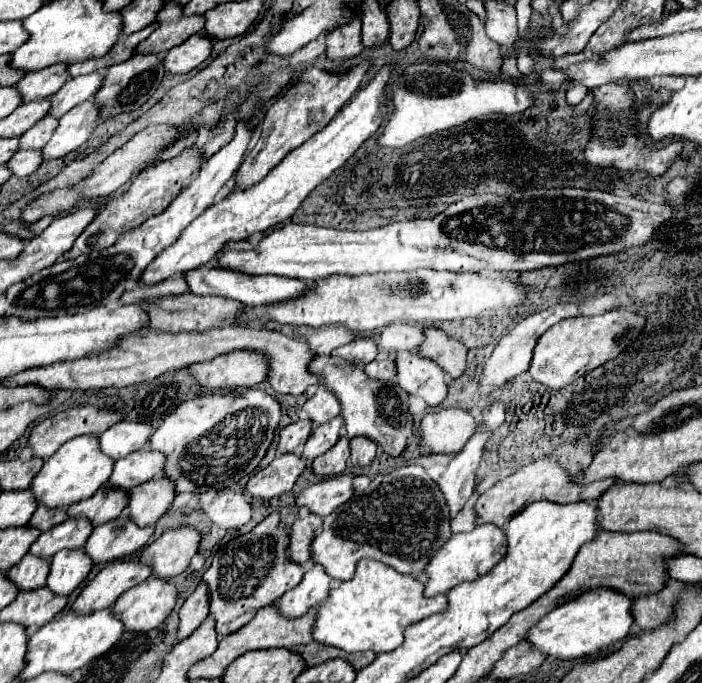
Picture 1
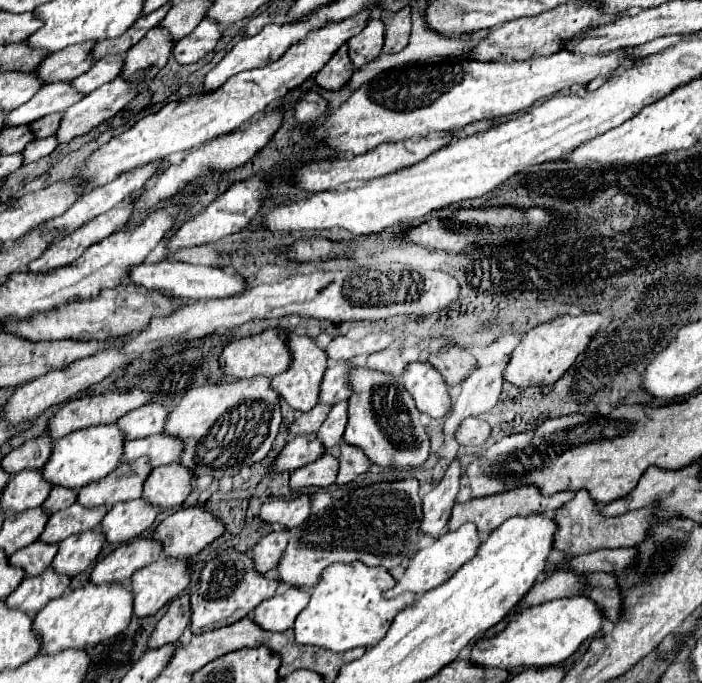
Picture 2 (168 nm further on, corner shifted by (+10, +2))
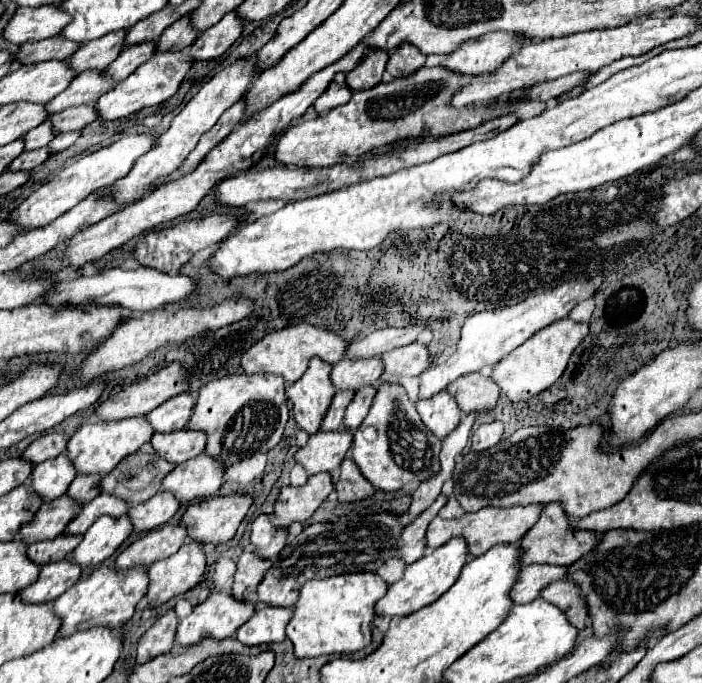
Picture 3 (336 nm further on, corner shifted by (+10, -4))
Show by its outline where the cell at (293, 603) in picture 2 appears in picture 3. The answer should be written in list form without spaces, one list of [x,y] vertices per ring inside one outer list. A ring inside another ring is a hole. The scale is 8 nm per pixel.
[[[263,607],[253,613],[253,617],[237,631],[237,639],[247,645],[269,645],[285,639],[285,627],[293,615],[293,609],[283,607]]]

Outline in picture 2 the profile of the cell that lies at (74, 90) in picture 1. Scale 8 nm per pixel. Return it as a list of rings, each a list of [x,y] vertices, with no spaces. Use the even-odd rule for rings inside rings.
[[[113,55],[113,57],[103,57],[99,61],[93,63],[93,67],[89,71],[85,71],[83,75],[79,75],[77,79],[71,81],[71,87],[77,89],[79,93],[91,93],[93,89],[113,81],[119,71],[123,67],[123,57],[121,55]]]

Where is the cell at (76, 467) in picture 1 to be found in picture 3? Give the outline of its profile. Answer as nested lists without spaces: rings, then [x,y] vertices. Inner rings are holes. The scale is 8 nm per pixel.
[[[129,417],[123,421],[93,421],[83,425],[67,445],[69,459],[73,461],[77,473],[89,475],[89,473],[99,473],[107,475],[109,471],[115,469],[115,465],[129,453],[135,453],[141,445],[149,443],[153,437],[153,427],[149,427],[149,421],[145,417]]]

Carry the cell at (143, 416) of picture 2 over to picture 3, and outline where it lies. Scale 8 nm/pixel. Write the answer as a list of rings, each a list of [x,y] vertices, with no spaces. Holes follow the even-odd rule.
[[[181,393],[177,397],[171,397],[157,409],[153,409],[147,415],[147,419],[151,421],[155,431],[163,431],[163,433],[177,431],[187,427],[193,407],[195,407],[195,397],[191,393]]]

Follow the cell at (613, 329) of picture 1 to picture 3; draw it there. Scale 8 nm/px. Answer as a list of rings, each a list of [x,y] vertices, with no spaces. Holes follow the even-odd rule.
[[[565,317],[561,321],[555,321],[549,327],[537,331],[537,335],[529,337],[529,341],[525,341],[521,347],[517,347],[513,353],[509,353],[505,359],[501,359],[493,367],[491,379],[499,385],[499,389],[513,403],[527,401],[529,397],[549,389],[563,375],[563,369],[567,367],[567,361],[569,361],[571,353],[585,339],[587,333],[589,333],[587,323],[577,323],[569,317]]]

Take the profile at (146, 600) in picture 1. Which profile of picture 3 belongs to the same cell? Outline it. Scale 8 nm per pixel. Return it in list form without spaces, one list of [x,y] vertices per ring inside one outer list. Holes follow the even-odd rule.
[[[189,541],[175,555],[153,563],[149,567],[149,605],[157,607],[171,597],[187,593],[189,589],[199,585],[203,581],[205,567],[205,545],[197,541]]]

